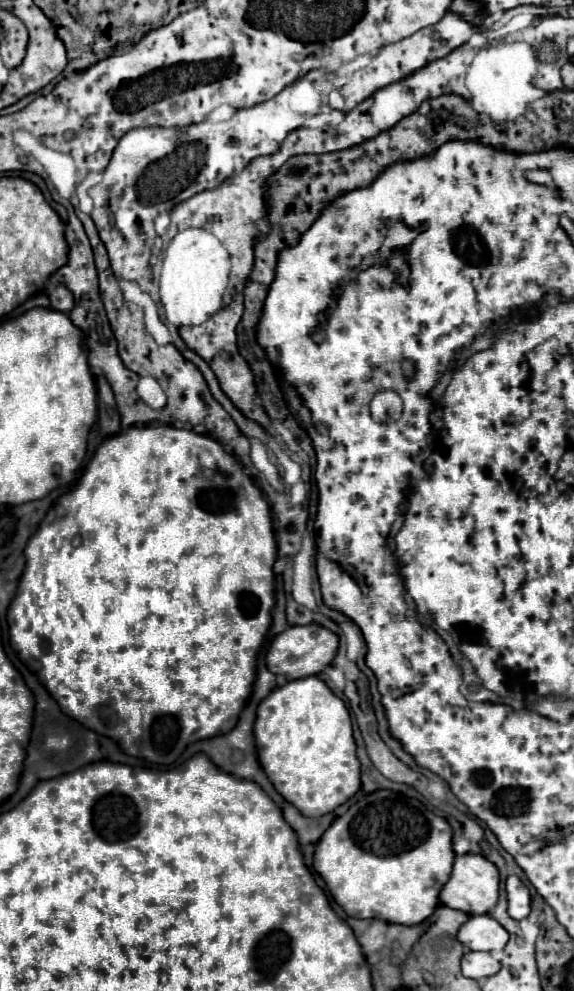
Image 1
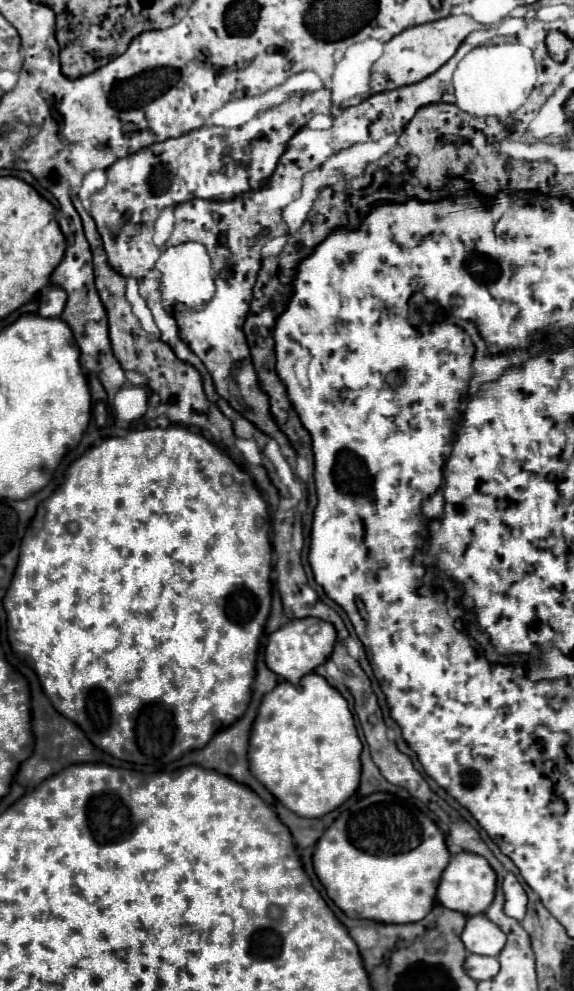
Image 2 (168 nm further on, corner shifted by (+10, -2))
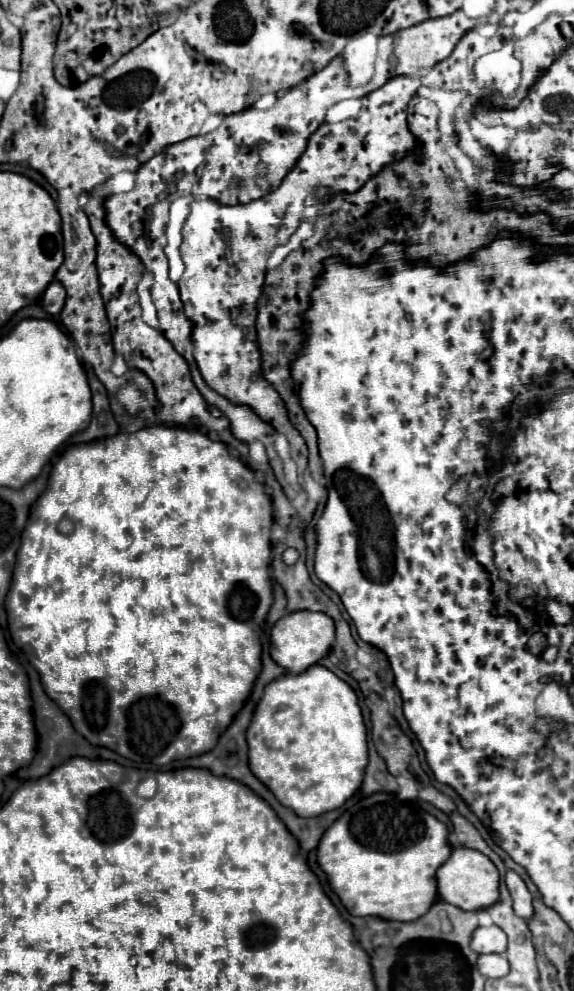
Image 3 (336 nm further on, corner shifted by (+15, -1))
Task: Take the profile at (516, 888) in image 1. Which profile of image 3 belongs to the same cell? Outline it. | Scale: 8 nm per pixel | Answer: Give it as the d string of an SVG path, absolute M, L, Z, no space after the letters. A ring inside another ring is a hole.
M508 871L506 873L506 887L512 895L512 901L514 901L512 909L516 911L516 915L520 915L522 919L530 919L530 915L532 915L532 895L526 889L524 881L514 871Z

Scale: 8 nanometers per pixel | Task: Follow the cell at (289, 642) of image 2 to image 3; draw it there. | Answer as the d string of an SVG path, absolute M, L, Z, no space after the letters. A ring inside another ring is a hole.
M296 611L282 617L270 633L270 657L288 673L302 673L328 655L334 643L334 621L324 613Z

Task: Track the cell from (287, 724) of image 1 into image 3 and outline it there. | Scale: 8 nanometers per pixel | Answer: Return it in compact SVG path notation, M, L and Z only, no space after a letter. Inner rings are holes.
M312 665L300 675L282 675L266 685L262 699L254 709L252 723L246 731L248 767L298 817L318 817L338 809L348 801L362 783L368 763L366 725L356 699L356 693L322 665Z

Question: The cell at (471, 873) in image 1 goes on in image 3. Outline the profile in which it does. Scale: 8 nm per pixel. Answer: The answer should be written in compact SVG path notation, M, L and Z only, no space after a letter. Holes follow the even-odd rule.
M468 847L452 849L450 859L438 869L436 879L438 879L440 899L454 907L464 909L464 911L486 909L490 905L494 905L498 899L498 883L500 883L498 869L486 855L482 855L476 849L468 849Z

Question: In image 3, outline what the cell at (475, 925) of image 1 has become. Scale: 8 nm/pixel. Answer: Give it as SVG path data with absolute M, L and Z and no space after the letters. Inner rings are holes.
M496 925L478 927L472 933L470 947L476 953L504 953L506 951L506 933Z

